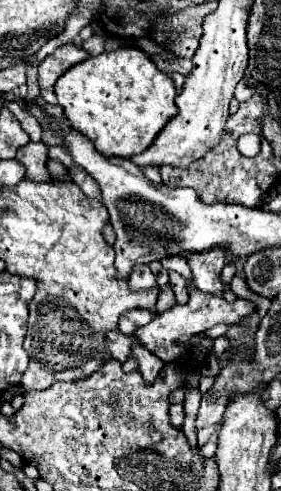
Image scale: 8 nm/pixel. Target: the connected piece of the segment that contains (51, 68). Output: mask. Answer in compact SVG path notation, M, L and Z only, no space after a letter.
M62 44L42 60L42 64L38 66L38 84L40 84L40 94L48 104L56 104L56 96L54 96L56 80L68 68L84 62L88 56L90 54L84 48L78 48L74 44Z

